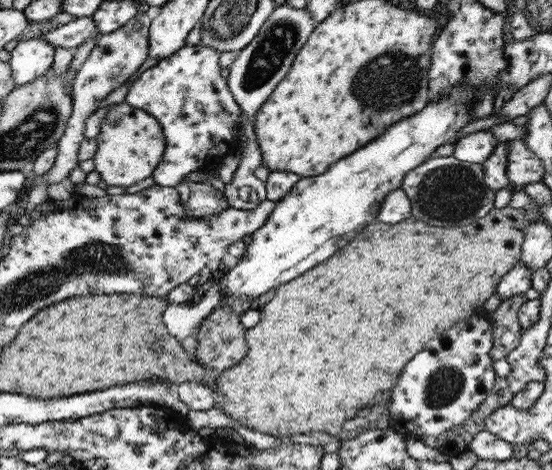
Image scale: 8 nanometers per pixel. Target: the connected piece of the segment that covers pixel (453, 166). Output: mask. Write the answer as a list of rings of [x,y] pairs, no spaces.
[[[441,156],[426,160],[421,166],[417,166],[408,174],[405,174],[402,180],[401,189],[411,202],[412,217],[417,218],[431,226],[441,226],[442,228],[454,228],[467,226],[486,216],[493,209],[493,202],[496,194],[485,184],[485,174],[482,164],[473,164],[473,162],[461,162],[453,156]]]

